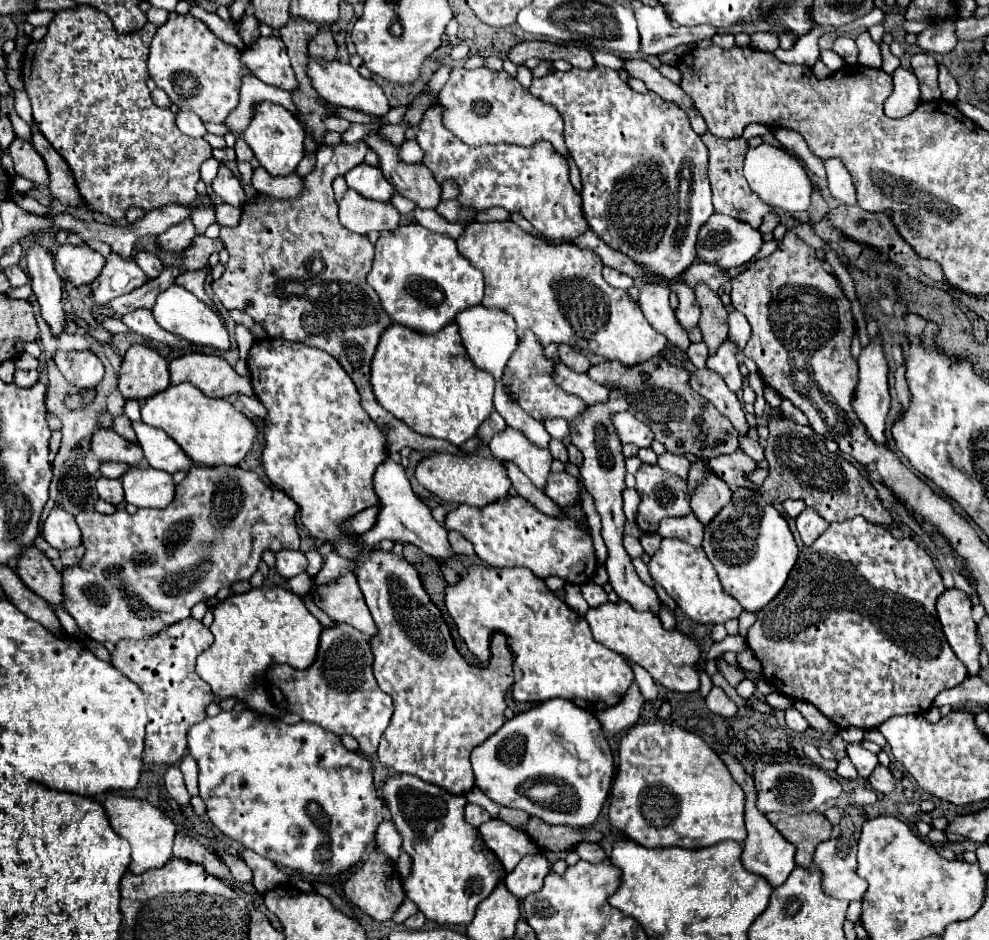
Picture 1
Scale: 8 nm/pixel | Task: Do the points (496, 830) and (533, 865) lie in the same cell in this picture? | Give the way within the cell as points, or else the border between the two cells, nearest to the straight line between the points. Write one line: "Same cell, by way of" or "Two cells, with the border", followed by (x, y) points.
Two cells, with the border (507, 873), (512, 873), (512, 870), (516, 868), (516, 866), (520, 863), (520, 860), (523, 860), (525, 857), (539, 856), (543, 853)

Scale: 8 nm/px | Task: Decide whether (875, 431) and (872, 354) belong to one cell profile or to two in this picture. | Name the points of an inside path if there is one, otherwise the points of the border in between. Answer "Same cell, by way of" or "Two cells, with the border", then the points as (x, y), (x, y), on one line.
Same cell, by way of (868, 393)

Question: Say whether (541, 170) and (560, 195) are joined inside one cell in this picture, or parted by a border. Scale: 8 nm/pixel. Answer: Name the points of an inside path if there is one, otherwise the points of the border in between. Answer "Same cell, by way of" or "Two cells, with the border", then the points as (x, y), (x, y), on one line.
Same cell, by way of (549, 181)

